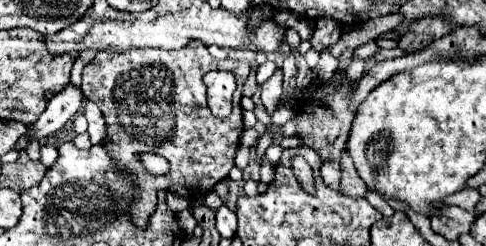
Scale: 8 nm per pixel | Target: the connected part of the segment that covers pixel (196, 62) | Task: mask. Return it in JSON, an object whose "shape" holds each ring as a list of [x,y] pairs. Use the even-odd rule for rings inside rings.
{"shape":[[[192,39],[178,51],[164,49],[130,49],[126,53],[100,51],[82,69],[82,91],[86,99],[94,101],[108,123],[108,137],[104,145],[110,153],[114,167],[120,173],[128,173],[134,179],[136,195],[130,205],[132,223],[146,227],[150,215],[156,209],[156,191],[172,191],[190,201],[202,199],[222,181],[234,165],[242,125],[242,85],[250,73],[248,61],[214,59],[202,41]],[[212,69],[228,69],[236,75],[234,109],[226,119],[218,119],[206,105],[206,87],[202,75]],[[118,85],[118,95],[116,95]],[[150,151],[168,157],[172,163],[170,173],[162,177],[148,175],[142,165],[134,159],[136,153]]]}

